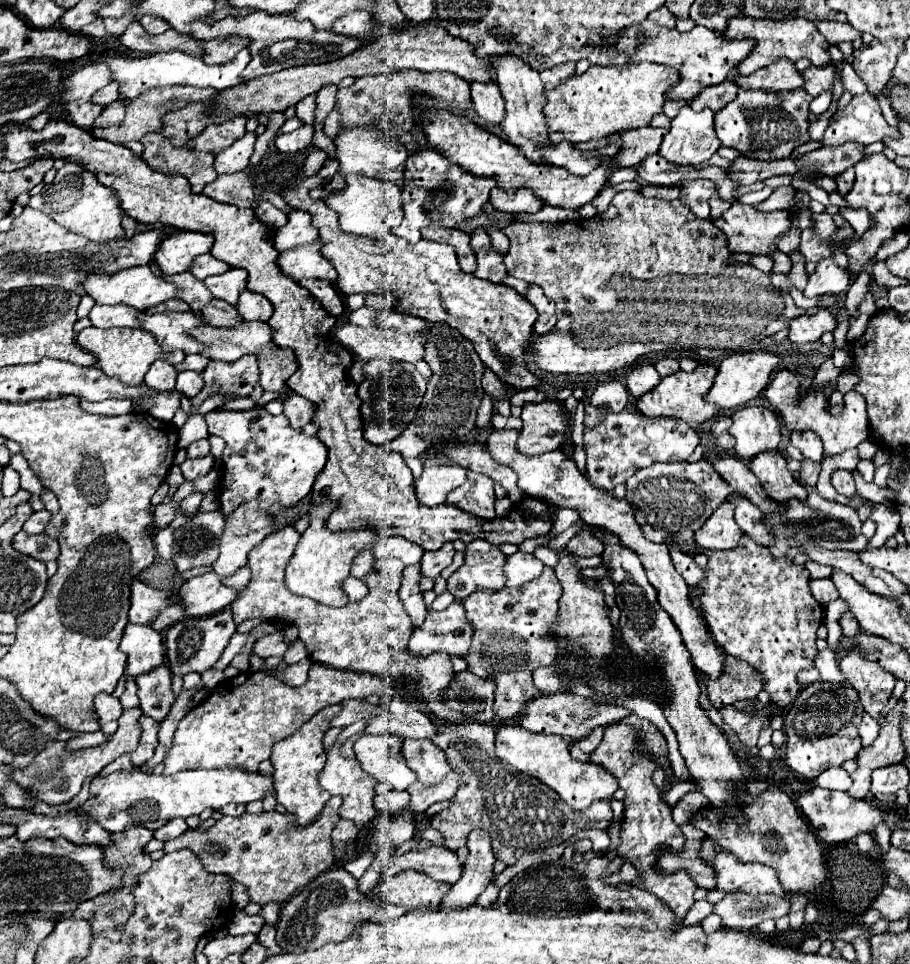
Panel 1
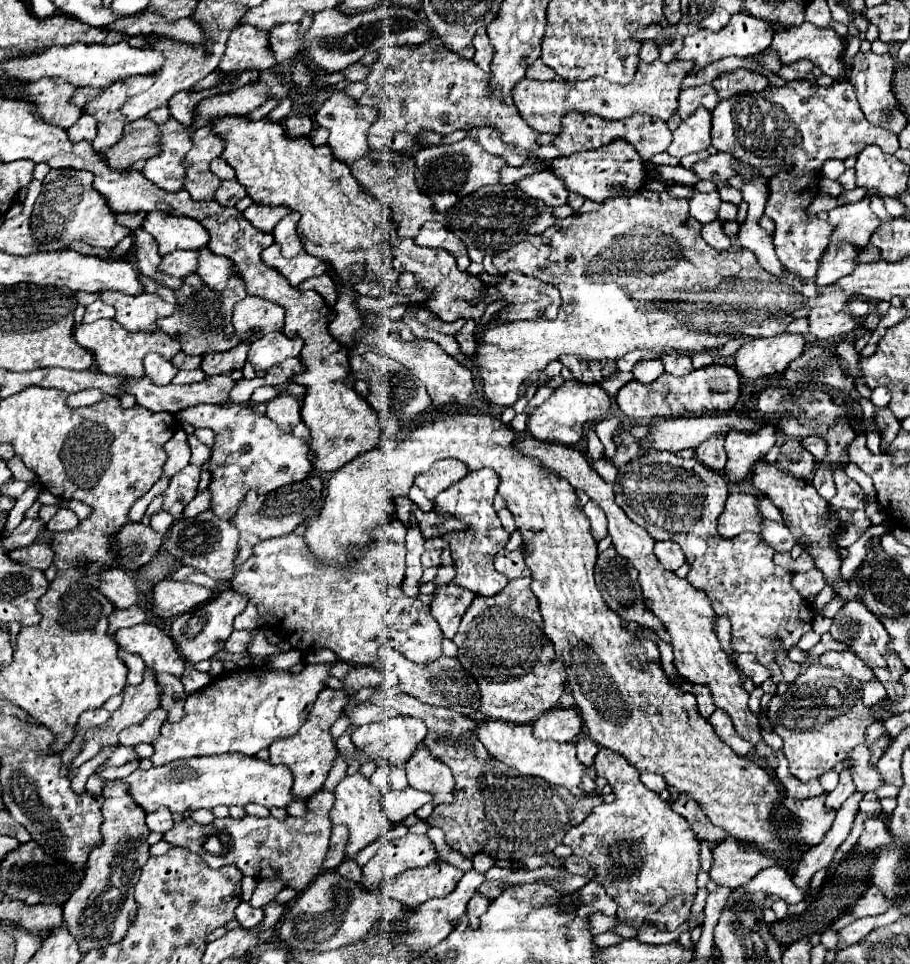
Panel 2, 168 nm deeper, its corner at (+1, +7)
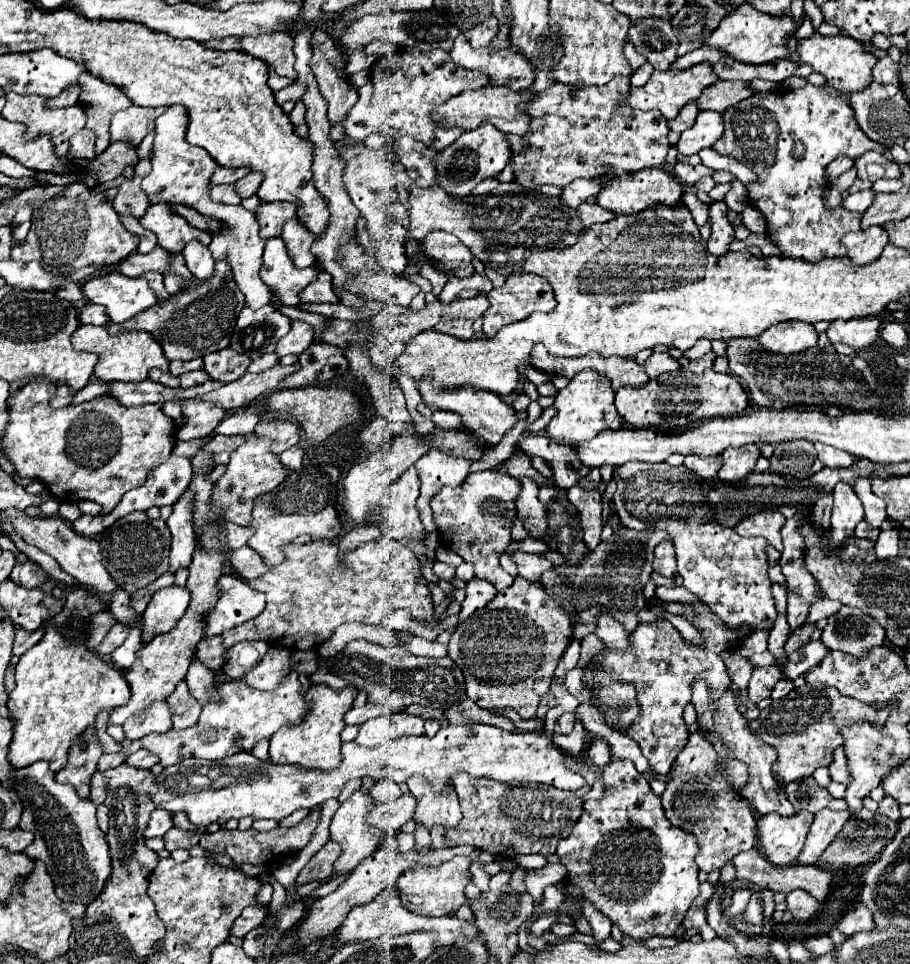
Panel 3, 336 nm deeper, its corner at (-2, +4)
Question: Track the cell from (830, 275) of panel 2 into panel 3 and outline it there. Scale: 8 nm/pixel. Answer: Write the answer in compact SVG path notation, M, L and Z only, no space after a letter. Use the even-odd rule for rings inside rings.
M868 228L860 232L850 232L848 236L842 238L842 244L848 248L848 258L856 266L864 266L874 262L880 254L882 248L888 244L888 236L884 228Z

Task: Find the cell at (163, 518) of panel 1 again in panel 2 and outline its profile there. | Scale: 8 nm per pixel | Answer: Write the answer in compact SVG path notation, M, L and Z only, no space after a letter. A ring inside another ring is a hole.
M127 523L117 535L117 553L119 553L119 565L127 571L137 571L145 563L151 561L151 557L161 547L161 535L157 535L155 529L151 529L145 523Z

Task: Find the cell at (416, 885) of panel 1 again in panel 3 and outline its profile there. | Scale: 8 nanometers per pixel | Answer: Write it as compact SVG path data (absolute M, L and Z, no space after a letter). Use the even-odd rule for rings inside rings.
M454 856L450 862L444 862L436 868L414 866L410 872L404 872L398 880L402 902L410 910L418 912L420 916L436 916L436 918L450 916L462 904L468 902L464 888L470 884L470 870L468 870L470 864L472 864L472 860L468 856Z

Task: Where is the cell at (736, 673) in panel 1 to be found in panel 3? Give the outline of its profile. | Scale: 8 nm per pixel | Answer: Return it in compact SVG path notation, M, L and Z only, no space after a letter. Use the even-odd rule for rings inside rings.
M766 666L766 668L754 668L752 678L748 684L748 698L752 702L760 702L770 696L772 686L782 678L782 672L778 666Z

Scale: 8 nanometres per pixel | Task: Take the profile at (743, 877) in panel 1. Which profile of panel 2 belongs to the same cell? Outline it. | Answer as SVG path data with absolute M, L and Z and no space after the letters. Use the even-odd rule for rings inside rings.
M767 867L763 871L759 871L753 881L749 881L747 885L741 887L743 891L755 893L755 891L763 891L767 895L777 895L779 899L787 901L787 903L799 903L805 895L795 887L795 883L791 881L791 875L783 869L783 867Z

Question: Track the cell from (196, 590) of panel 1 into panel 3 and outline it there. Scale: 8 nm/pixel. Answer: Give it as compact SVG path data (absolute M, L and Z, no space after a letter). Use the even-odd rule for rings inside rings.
M170 586L158 590L142 614L142 642L148 644L154 636L174 628L178 618L184 616L190 604L190 592L186 588Z

